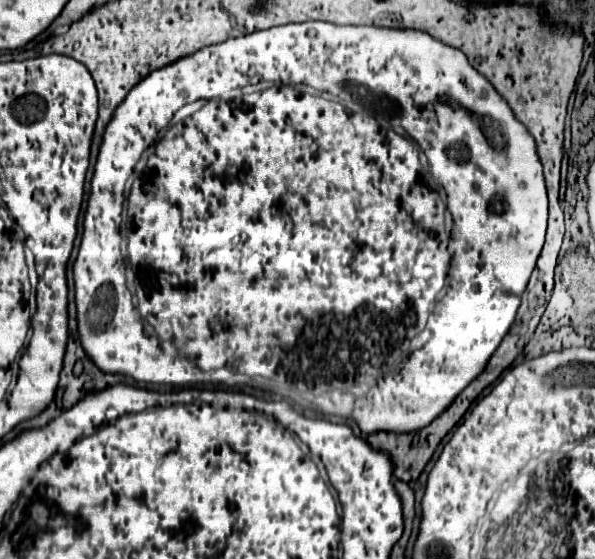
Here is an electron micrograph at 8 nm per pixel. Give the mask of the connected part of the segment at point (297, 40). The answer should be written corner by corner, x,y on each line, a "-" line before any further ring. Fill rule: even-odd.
304,22
304,24
288,24
288,26
278,26
278,28
270,28
270,30
262,30
262,32
254,32
254,34
250,34
250,36
242,36
242,38
230,38
230,40
226,40
226,42
222,42
222,44
216,44
216,46
210,46
210,48
204,48
204,50
202,50
202,52
196,52
196,54
194,54
194,56
186,56
186,58
182,58
182,60
178,60
178,62
174,62
174,64
168,64
168,66
166,66
166,68
160,68
160,70
154,70
154,72
152,72
152,74
150,74
150,76
146,76
146,80
142,80
142,84
138,84
138,88
134,88
134,90
130,90
130,96
126,96
126,100
124,100
124,102
122,102
122,104
120,104
120,108
118,108
118,110
116,110
116,114
114,114
114,118
112,118
112,120
110,120
110,124
108,124
108,128
106,128
106,132
104,132
104,140
102,140
102,146
100,146
100,154
98,154
98,162
96,162
96,170
94,170
94,178
92,178
92,194
90,194
90,200
88,200
88,210
86,210
86,218
84,218
84,234
82,234
82,244
80,244
80,252
78,252
78,258
76,258
76,262
74,262
74,282
76,282
76,306
78,306
78,332
80,332
80,340
82,340
82,346
84,346
84,350
86,350
86,354
90,354
90,358
92,358
92,360
94,360
94,364
96,364
96,366
98,366
98,368
100,368
100,370
102,370
102,372
110,372
110,374
124,374
124,376
132,376
132,378
134,378
134,380
138,380
138,382
152,382
152,384
170,384
170,386
186,386
186,384
194,384
194,382
198,382
198,380
206,380
206,376
208,376
208,370
218,370
218,368
234,368
234,370
238,370
238,372
240,372
240,374
246,374
246,376
262,376
262,378
266,378
266,380
268,380
268,384
264,384
264,382
254,382
254,380
252,380
252,378
250,378
250,380
244,380
244,382
246,382
246,384
248,384
248,386
254,386
254,388
262,388
262,386
264,386
264,390
268,390
268,392
274,392
274,394
278,394
278,392
280,392
280,394
282,394
282,396
284,396
284,398
292,398
292,400
296,400
296,402
300,402
300,404
316,404
316,406
318,406
318,404
320,404
320,398
322,398
322,402
326,402
326,400
328,400
328,406
326,406
326,404
322,404
322,408
324,408
324,410
322,410
322,412
334,412
334,414
338,414
338,416
344,416
344,418
354,418
354,420
356,420
356,422
358,422
358,426
360,426
360,430
362,430
362,432
364,432
364,434
370,434
370,432
380,432
380,430
386,430
386,432
390,432
390,430
396,430
396,432
410,432
410,430
412,430
412,432
414,432
414,430
418,430
418,428
424,428
424,426
426,426
426,424
430,424
430,422
432,422
432,420
434,420
434,418
436,418
436,416
440,416
440,414
442,414
442,412
444,412
444,410
446,410
446,408
448,408
448,406
450,406
450,404
452,404
452,402
454,402
454,398
456,398
456,396
458,396
458,394
460,394
460,392
462,392
462,390
464,390
464,388
466,388
466,386
468,386
468,384
470,384
470,382
472,382
472,380
474,380
474,378
476,378
476,376
478,376
478,374
480,374
480,372
482,372
482,370
484,370
484,368
486,368
486,364
488,364
488,360
490,360
490,356
492,356
492,352
494,352
494,350
496,350
496,348
498,348
498,344
500,344
500,342
502,342
502,338
504,338
504,336
506,336
506,332
508,332
508,330
510,330
510,326
512,326
512,322
514,322
514,316
516,316
516,310
518,310
518,306
520,306
520,296
522,296
522,292
524,292
524,288
526,288
526,284
528,284
528,280
530,280
530,274
532,274
532,270
534,270
534,266
536,266
536,258
538,258
538,254
540,254
540,250
542,250
542,244
544,244
544,234
546,234
546,220
548,220
548,198
546,198
546,186
544,186
544,176
542,176
542,164
540,164
540,160
538,160
538,154
536,154
536,144
534,144
534,138
532,138
532,136
530,136
530,134
528,134
528,132
526,132
526,128
524,128
524,126
522,126
522,124
520,124
520,122
518,122
518,120
516,120
516,118
514,118
514,114
512,114
512,110
510,110
510,108
508,108
508,104
506,104
506,102
502,102
502,96
498,96
498,92
496,92
496,90
494,90
494,86
492,86
492,84
490,84
490,82
488,82
488,80
486,80
486,78
484,78
484,76
482,76
482,74
478,74
478,72
476,72
476,70
474,70
474,68
472,68
472,66
470,66
470,64
468,64
468,60
466,60
466,56
464,56
464,54
462,54
462,52
460,52
460,50
454,50
454,48
450,48
450,46
446,46
446,44
442,44
442,42
438,42
438,40
434,40
434,38
432,38
432,36
430,36
430,34
426,34
426,32
420,32
420,30
392,30
392,28
374,28
374,26
334,26
334,24
326,24
326,22
-
196,100
208,100
208,102
206,102
206,106
204,106
204,108
202,108
202,110
200,110
200,112
196,112
196,114
194,114
194,116
190,116
190,118
186,118
186,120
184,120
184,122
182,122
182,124
170,124
170,122
172,122
172,118
174,118
174,114
176,114
176,112
178,112
178,110
180,110
180,108
182,108
182,106
184,106
184,104
188,104
188,102
196,102
-
366,112
374,112
374,114
380,114
380,116
382,116
382,118
388,118
388,120
396,120
396,122
398,122
398,124
400,124
400,126
402,126
402,128
404,128
404,130
408,130
408,138
412,138
412,140
414,140
414,142
418,142
418,146
420,146
420,148
422,148
422,150
430,150
430,158
428,158
428,164
430,164
430,172
432,172
432,175
431,175
431,174
430,174
430,173
425,173
425,174
424,174
424,173
423,173
423,172
422,172
422,168
421,168
421,164
420,164
420,162
418,162
418,152
416,152
416,150
414,150
414,146
412,146
412,142
410,142
410,140
408,140
408,138
404,138
404,136
398,136
398,134
394,134
394,132
392,132
392,130
384,130
384,128
380,128
380,124
378,124
378,122
376,122
376,120
374,120
374,118
372,118
372,116
368,116
368,114
366,114
-
164,128
166,128
166,134
164,134
164,136
162,136
162,138
158,138
158,134
160,134
160,132
162,132
162,130
164,130
-
152,144
154,144
154,152
152,152
152,154
150,154
150,158
148,158
148,168
150,168
150,184
148,184
148,178
142,178
142,180
138,180
138,182
136,182
136,184
134,184
134,188
132,188
132,190
130,190
130,196
128,196
128,214
130,214
130,218
134,218
134,230
132,230
132,234
130,234
130,236
128,236
128,254
126,254
126,256
124,256
124,254
122,254
122,252
120,252
120,226
118,226
118,224
120,224
120,212
122,212
122,202
124,202
124,186
126,186
126,182
128,182
128,178
130,178
130,176
132,176
132,172
134,172
134,166
136,166
136,164
138,164
138,160
140,160
140,156
142,156
142,152
144,152
144,150
146,150
146,148
150,148
150,146
152,146
-
208,164
210,164
210,178
196,178
196,176
198,176
198,170
204,170
204,168
206,168
206,170
204,170
204,174
206,174
206,172
208,172
-
126,258
128,258
128,262
130,262
130,264
132,264
132,268
134,268
134,272
136,272
136,274
138,274
138,278
140,278
140,286
142,286
142,288
138,288
138,292
136,292
136,294
138,294
138,300
140,300
140,302
138,302
138,310
136,310
136,306
134,306
134,304
132,304
132,294
130,294
130,292
128,292
128,286
126,286
-
447,272
448,272
448,276
450,276
450,284
448,284
448,290
446,290
446,292
444,292
444,296
442,296
442,300
440,300
440,302
438,302
438,306
436,306
436,308
434,308
434,304
436,304
436,300
437,300
437,299
438,299
438,295
439,295
439,294
441,294
441,293
442,293
442,292
443,292
443,290
444,290
444,288
445,288
445,286
446,286
446,281
445,281
445,279
446,279
446,276
447,276
-
432,310
434,310
434,314
436,314
436,316
438,316
438,322
440,322
440,326
438,326
438,330
434,330
434,336
432,336
432,340
430,340
430,342
428,342
428,338
429,338
429,337
430,337
430,334
431,334
431,333
432,333
432,332
431,332
431,330
430,330
430,329
428,329
428,328
425,328
425,329
424,329
424,326
426,326
426,318
428,318
428,316
430,316
430,314
432,314
-
142,318
152,318
152,322
154,322
154,328
156,328
156,332
158,332
158,336
160,336
160,338
172,338
172,340
174,340
174,344
176,344
176,346
178,346
178,348
180,348
180,350
182,350
182,352
184,352
184,354
186,354
186,356
190,356
190,360
192,360
192,362
194,362
194,364
196,364
196,366
192,366
192,364
190,364
190,360
188,360
188,362
182,362
182,364
178,364
178,362
172,362
172,360
170,360
170,358
166,358
166,356
164,356
164,352
162,352
162,346
160,346
160,340
158,340
158,338
152,338
152,336
150,336
150,334
148,334
148,332
144,332
144,324
142,324
-
334,322
340,322
340,330
338,330
338,332
342,332
342,330
344,330
344,332
342,332
342,342
332,342
332,344
334,344
334,350
330,350
330,348
326,348
326,350
324,350
324,344
322,344
322,342
328,342
328,334
336,334
336,332
334,332
334,330
336,330
336,328
334,328
334,326
336,326
336,324
334,324
-
308,342
320,342
320,344
314,344
314,348
312,348
312,350
310,350
310,352
306,352
306,348
308,348
-
308,356
312,356
312,360
314,360
314,356
316,356
316,360
318,360
318,362
316,362
316,360
314,360
314,366
316,366
316,368
318,368
318,370
320,370
320,372
318,372
318,376
320,376
320,378
322,378
322,384
324,384
324,382
326,382
326,384
330,384
330,382
332,382
332,386
316,386
316,388
314,388
314,394
316,394
316,396
314,396
314,394
312,394
312,388
306,388
306,358
308,358

